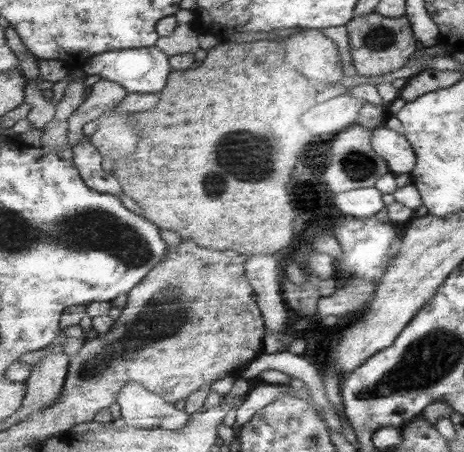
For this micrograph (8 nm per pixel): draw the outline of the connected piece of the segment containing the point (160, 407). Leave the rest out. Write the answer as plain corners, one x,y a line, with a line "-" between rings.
139,382
125,384
118,404
127,423
143,430
169,429
179,432
191,424
192,415
177,409
175,404
147,390

